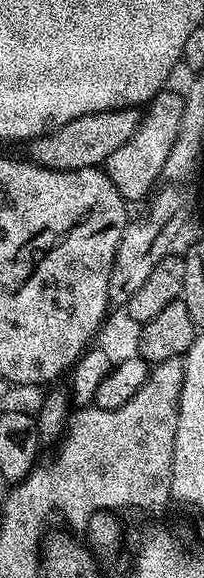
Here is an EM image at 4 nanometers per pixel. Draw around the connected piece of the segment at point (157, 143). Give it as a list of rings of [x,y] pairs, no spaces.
[[[158,93],[145,106],[132,139],[128,139],[128,143],[116,147],[116,151],[108,155],[104,166],[106,174],[108,179],[112,179],[112,183],[116,183],[116,191],[120,191],[126,202],[134,203],[141,197],[146,199],[151,196],[155,188],[154,183],[162,177],[162,168],[168,161],[172,145],[180,135],[180,119],[183,118],[183,112],[184,103],[179,93]]]

